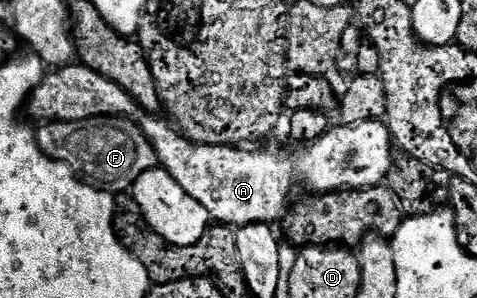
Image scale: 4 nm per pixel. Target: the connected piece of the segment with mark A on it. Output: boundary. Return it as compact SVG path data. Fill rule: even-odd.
M73 62L69 66L61 66L49 71L42 79L42 82L33 90L30 94L30 97L27 99L26 112L36 119L36 122L39 123L48 123L48 122L85 122L88 119L92 118L102 118L102 117L126 117L129 119L134 119L138 126L145 134L145 138L153 144L154 154L158 158L158 163L161 167L169 172L169 175L172 176L180 188L184 192L188 193L188 196L192 196L198 204L203 205L204 209L209 212L211 219L218 224L228 225L232 228L237 228L239 226L247 226L250 223L260 223L265 222L267 224L272 224L278 221L285 215L285 212L289 209L290 203L288 204L292 192L294 190L294 180L299 176L304 180L305 184L312 188L311 191L315 193L334 193L338 190L361 190L366 189L372 186L381 185L387 175L390 172L391 167L394 163L394 156L392 156L390 150L393 152L393 138L390 136L390 129L386 125L385 121L365 121L364 124L358 125L335 125L331 127L330 131L326 133L320 140L311 143L305 150L307 150L298 160L297 164L288 156L282 156L274 152L248 152L246 148L239 148L233 146L220 146L220 145L198 145L197 142L191 141L184 134L180 133L167 119L160 119L157 115L154 115L150 112L145 112L141 110L134 100L118 84L112 83L112 80L108 80L107 77L100 76L98 72L93 72L93 70L88 69L87 66L83 66L81 63Z

